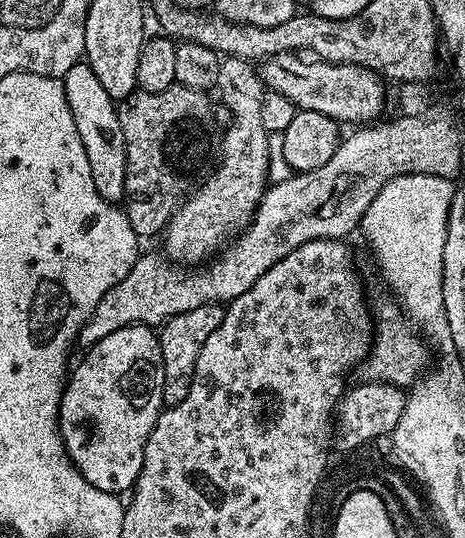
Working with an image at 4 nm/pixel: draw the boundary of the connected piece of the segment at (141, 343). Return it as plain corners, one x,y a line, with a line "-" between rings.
123,326
118,328
118,332
110,332
110,336
98,340
98,344
91,346
85,354
88,355
77,366
75,363
64,387
64,393
60,396
60,439
64,441
65,454
88,483
94,488
102,488
102,492
110,492
120,496
123,495
123,490
125,492
131,491
136,485
136,477
140,474
142,460
144,459
144,445
164,406
164,369
162,368
160,336
151,326

